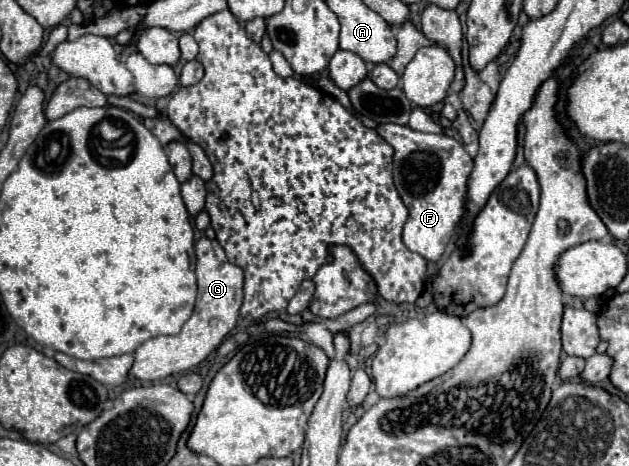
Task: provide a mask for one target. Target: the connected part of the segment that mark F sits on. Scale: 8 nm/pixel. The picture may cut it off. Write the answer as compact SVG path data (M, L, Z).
M395 123L379 125L377 133L395 149L393 179L405 207L409 209L409 217L403 227L403 243L427 261L439 261L445 247L455 237L459 219L465 213L463 199L473 159L463 149L463 143L447 135L421 133Z

